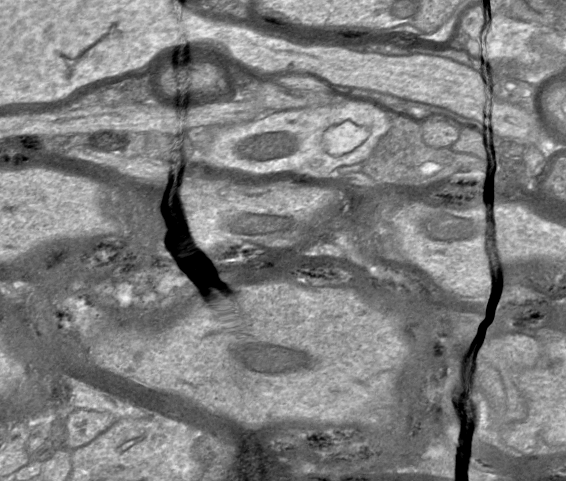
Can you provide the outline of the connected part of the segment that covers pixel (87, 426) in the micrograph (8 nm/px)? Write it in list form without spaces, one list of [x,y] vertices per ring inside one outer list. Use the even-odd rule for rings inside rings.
[[[83,409],[72,412],[66,419],[66,448],[75,450],[90,443],[117,420],[111,413]]]

